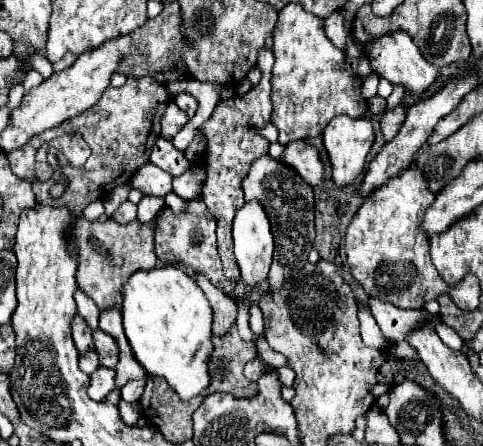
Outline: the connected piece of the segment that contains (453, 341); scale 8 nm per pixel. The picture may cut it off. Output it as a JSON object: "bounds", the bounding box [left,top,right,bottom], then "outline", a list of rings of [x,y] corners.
{"bounds":[435,318,463,350],"outline":[[[437,318],[437,324],[435,324],[435,332],[443,340],[443,344],[447,344],[451,350],[461,350],[463,348],[463,340],[457,336],[457,332],[453,332],[453,328],[445,326],[439,318]]]}

